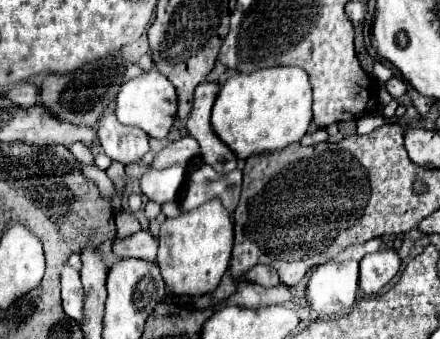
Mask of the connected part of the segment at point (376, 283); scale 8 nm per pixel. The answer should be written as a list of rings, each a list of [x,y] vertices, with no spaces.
[[[382,249],[366,255],[360,261],[360,289],[364,293],[378,293],[400,269],[400,257],[394,249]]]

